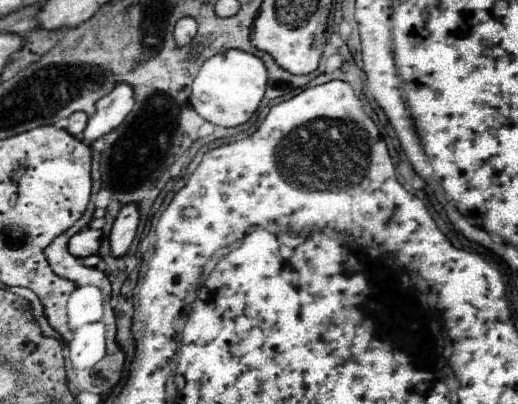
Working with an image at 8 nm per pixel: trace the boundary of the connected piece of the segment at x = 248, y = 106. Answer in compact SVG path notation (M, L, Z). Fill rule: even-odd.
M230 49L226 53L218 53L204 61L194 83L190 105L196 109L200 117L220 127L236 127L246 123L252 113L258 109L266 91L266 67L262 59L252 53Z

